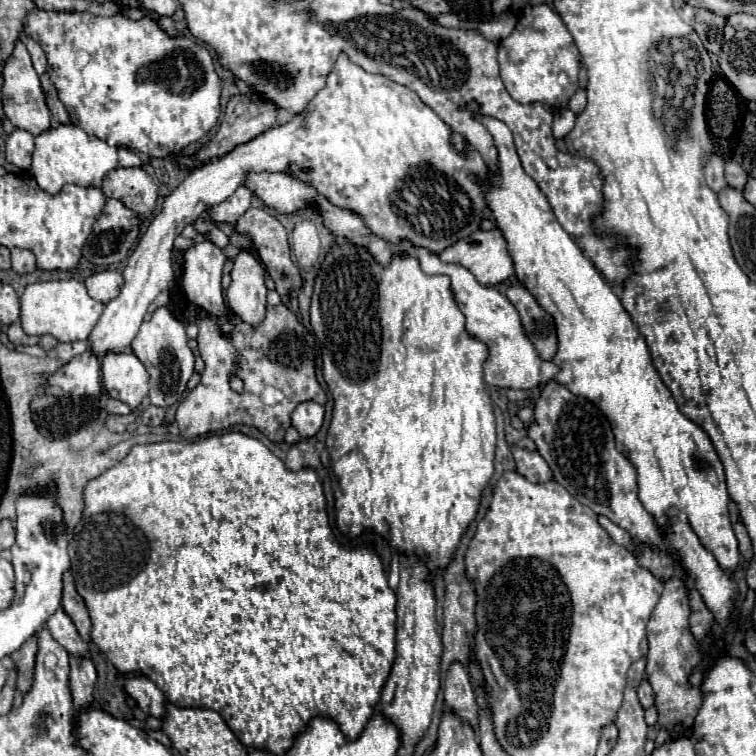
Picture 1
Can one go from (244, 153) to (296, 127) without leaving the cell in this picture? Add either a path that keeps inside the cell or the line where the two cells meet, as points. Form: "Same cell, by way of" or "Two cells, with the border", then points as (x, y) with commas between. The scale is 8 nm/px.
Same cell, by way of (269, 149)

